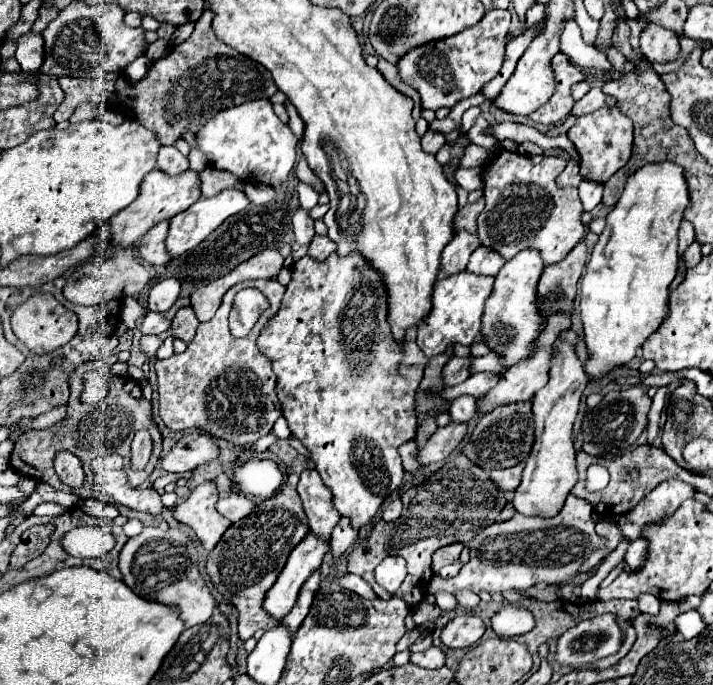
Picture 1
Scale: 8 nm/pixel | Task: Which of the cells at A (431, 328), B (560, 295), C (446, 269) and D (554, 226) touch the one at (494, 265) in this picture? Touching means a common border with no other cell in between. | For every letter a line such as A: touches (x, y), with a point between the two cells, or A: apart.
A: touches (479, 274)
B: apart
C: touches (470, 256)
D: touches (494, 251)

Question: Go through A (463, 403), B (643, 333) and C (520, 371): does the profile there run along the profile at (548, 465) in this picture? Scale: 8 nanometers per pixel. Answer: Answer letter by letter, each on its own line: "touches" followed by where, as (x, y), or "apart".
A: apart
B: touches (585, 372)
C: touches (547, 374)

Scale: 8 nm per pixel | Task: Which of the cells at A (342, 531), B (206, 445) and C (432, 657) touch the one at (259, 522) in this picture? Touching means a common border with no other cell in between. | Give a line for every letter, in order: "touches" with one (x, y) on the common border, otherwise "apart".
A: apart
B: apart
C: apart

